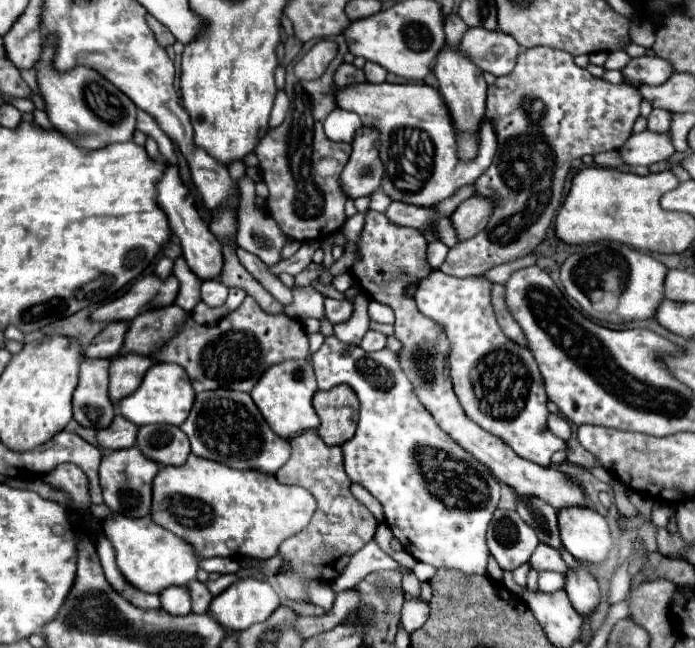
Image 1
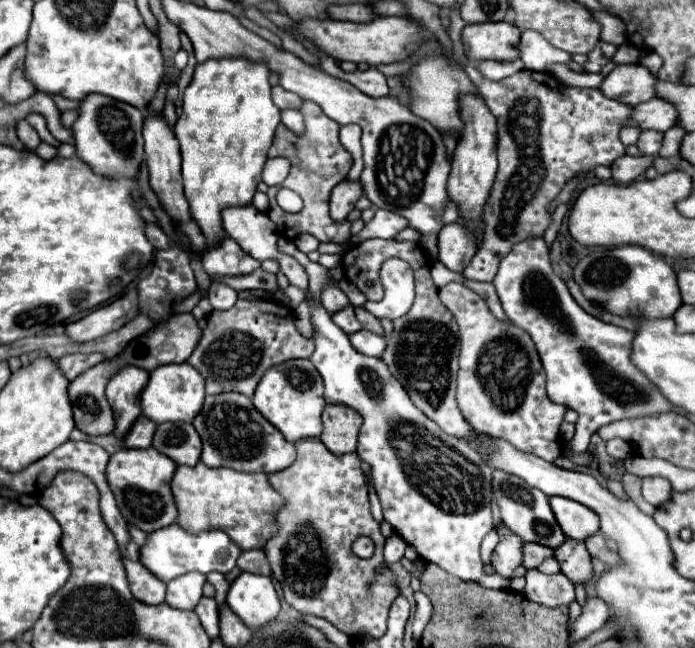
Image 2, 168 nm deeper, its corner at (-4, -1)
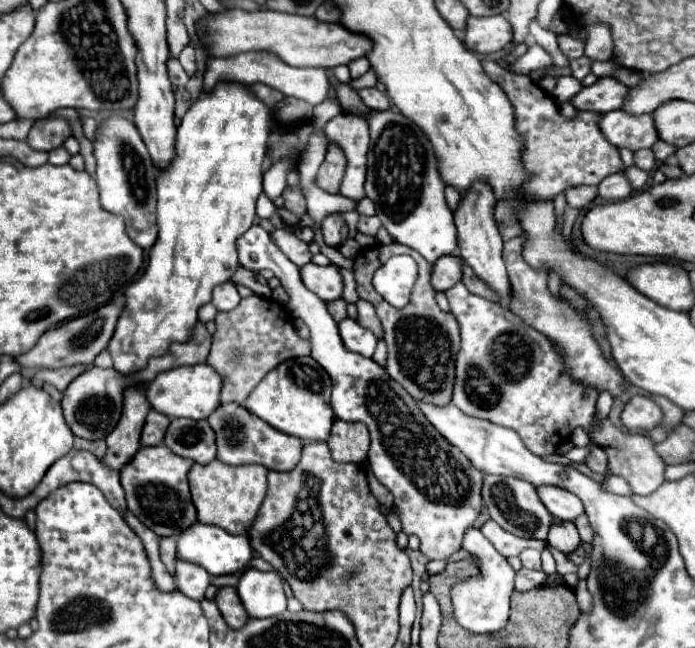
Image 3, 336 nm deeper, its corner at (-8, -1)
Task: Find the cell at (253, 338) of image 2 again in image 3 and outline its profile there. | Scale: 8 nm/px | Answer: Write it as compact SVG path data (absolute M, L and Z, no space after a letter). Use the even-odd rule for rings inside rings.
M250 295L236 309L216 315L216 333L212 337L208 365L224 379L222 403L244 403L270 369L300 355L310 355L310 341L298 337L288 311L272 299Z

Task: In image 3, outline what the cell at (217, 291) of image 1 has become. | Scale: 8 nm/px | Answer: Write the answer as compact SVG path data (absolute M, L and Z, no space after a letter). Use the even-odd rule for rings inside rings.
M228 281L228 283L222 283L222 285L216 285L214 295L212 295L212 305L214 305L218 311L230 311L230 309L234 309L238 303L240 303L240 295L238 295L236 287L234 287L230 281Z

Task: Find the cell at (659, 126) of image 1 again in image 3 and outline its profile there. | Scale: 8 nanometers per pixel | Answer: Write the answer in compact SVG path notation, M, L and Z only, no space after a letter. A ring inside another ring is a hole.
M640 149L634 153L634 165L644 169L644 171L652 171L654 165L656 165L656 159L654 159L654 153L650 149Z

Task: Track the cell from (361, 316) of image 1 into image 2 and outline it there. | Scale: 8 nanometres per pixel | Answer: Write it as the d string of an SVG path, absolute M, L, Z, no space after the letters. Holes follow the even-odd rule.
M346 307L346 309L338 311L338 313L334 313L334 315L332 315L332 321L334 321L344 333L348 333L348 335L352 335L352 333L356 333L356 331L362 329L362 325L358 323L352 307Z

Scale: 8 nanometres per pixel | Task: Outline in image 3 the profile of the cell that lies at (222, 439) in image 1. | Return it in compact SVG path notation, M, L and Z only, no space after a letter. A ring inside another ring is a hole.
M222 403L210 417L208 417L212 429L216 431L216 443L218 443L218 459L228 465L248 465L258 463L272 471L290 471L298 465L300 453L302 453L302 441L294 435L280 433L278 429L270 427L250 411L246 411L244 405L238 403Z

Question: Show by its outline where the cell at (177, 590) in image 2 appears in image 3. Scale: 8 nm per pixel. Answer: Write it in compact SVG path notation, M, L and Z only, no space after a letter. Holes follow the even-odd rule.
M178 559L176 585L186 597L202 601L204 591L210 585L210 575L208 575L208 571L204 571L204 567L200 567L196 563L184 563L182 559Z

